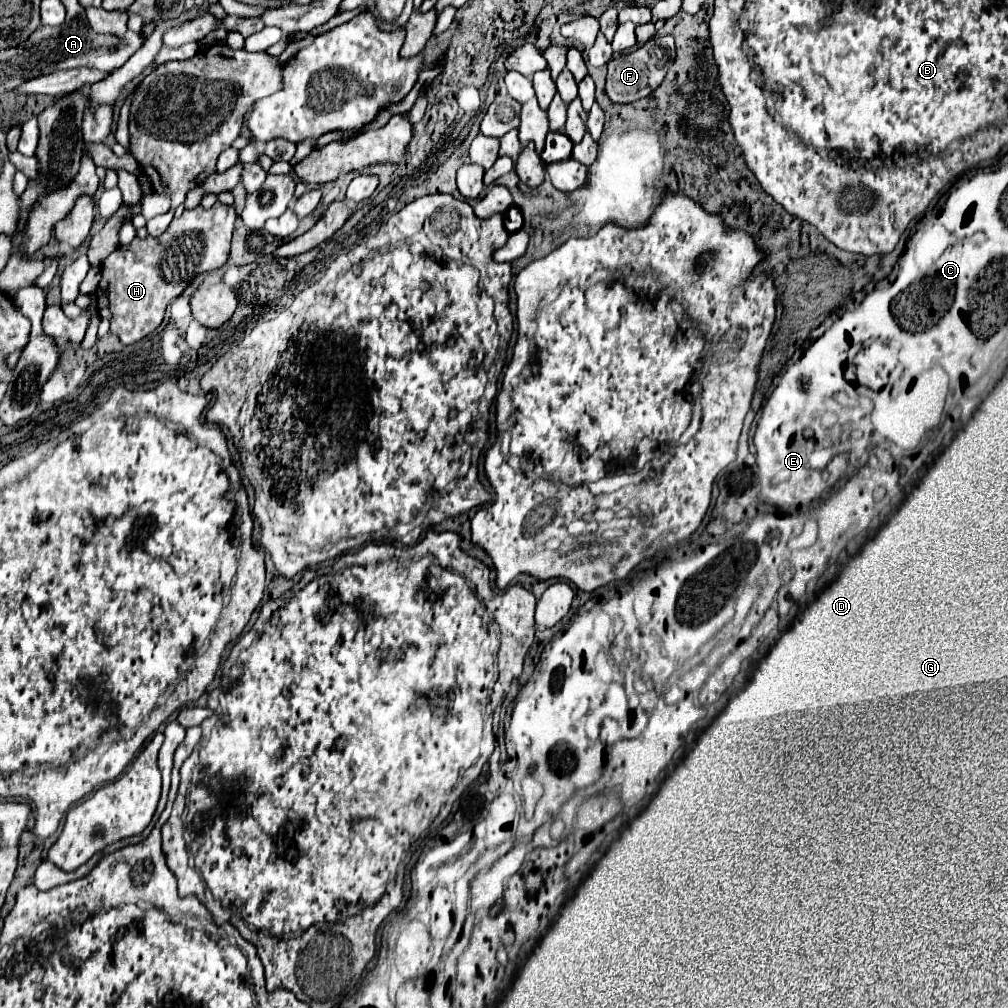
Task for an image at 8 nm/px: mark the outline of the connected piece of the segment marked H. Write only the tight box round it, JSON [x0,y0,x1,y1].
[97,201,237,345]

